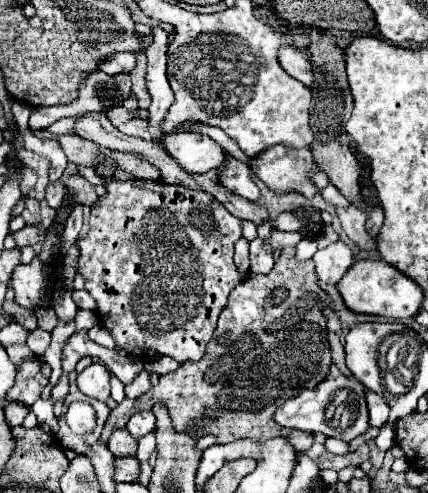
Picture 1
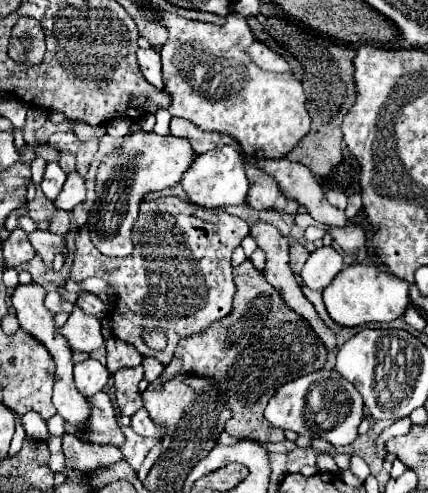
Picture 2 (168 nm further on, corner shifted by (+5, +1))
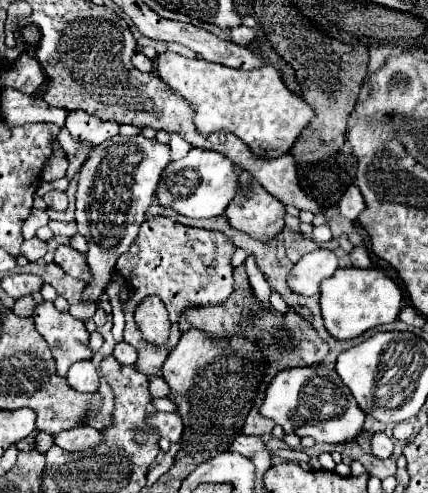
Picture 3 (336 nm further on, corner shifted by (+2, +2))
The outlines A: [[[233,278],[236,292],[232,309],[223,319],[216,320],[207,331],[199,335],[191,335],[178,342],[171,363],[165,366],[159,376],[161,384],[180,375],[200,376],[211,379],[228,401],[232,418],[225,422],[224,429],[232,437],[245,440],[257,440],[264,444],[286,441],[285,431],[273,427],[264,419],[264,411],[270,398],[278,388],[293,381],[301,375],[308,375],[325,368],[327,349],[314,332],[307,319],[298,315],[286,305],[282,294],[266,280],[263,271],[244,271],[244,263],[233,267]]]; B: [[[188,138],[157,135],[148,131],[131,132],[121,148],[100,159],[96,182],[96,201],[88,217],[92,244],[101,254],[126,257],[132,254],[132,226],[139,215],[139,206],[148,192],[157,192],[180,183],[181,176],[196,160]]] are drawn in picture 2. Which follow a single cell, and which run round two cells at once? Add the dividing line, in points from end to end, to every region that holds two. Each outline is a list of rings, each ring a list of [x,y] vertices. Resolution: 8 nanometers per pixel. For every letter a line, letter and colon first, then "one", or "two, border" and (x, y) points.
A: one
B: one

